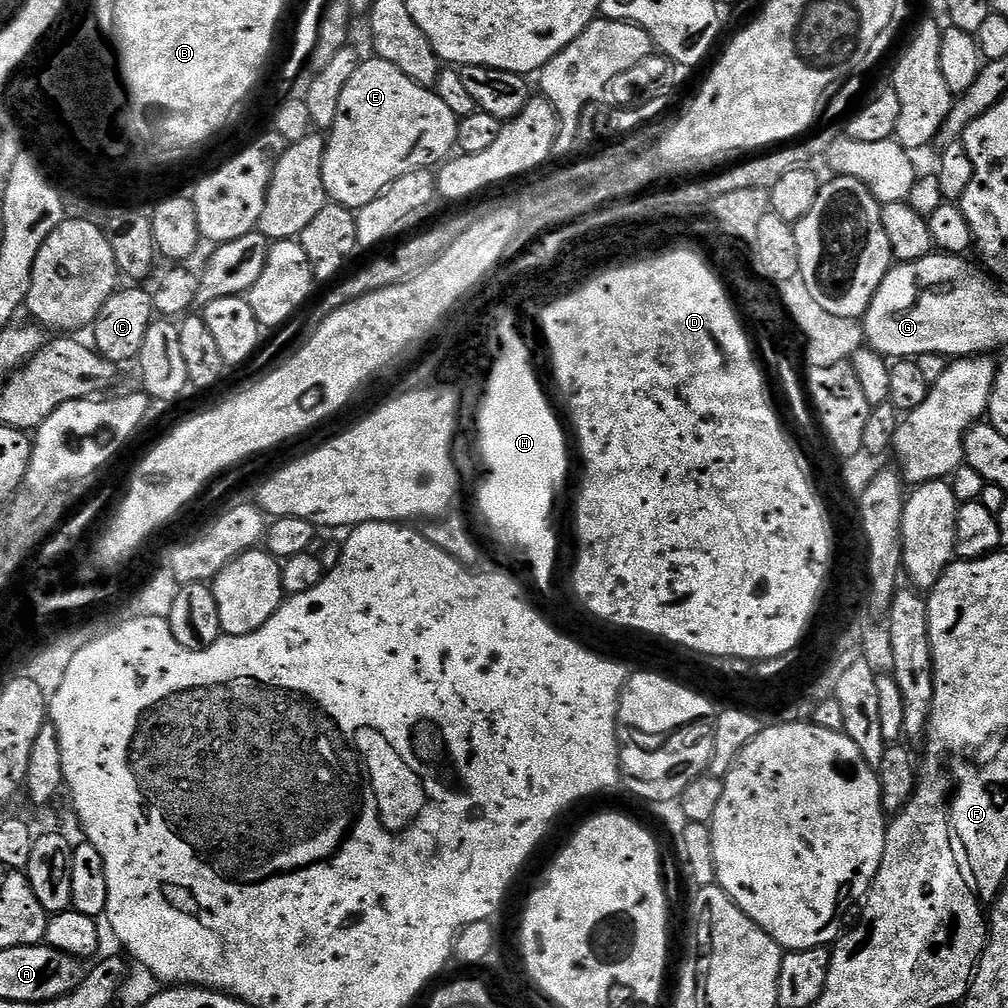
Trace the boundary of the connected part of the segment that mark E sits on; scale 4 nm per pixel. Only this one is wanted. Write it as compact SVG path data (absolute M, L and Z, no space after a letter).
M369 58L365 64L364 61L357 63L350 82L346 82L338 98L338 114L326 136L327 148L321 176L327 199L333 204L355 210L374 202L374 198L378 198L378 194L394 182L394 178L402 178L402 174L410 174L410 170L419 168L435 169L453 155L459 125L457 116L435 90L418 86L418 82L410 82L398 66L390 66L390 62L375 58Z

